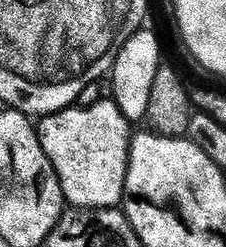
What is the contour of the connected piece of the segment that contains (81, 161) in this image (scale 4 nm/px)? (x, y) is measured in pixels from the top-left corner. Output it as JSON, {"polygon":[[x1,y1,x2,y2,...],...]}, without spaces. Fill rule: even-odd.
{"polygon":[[112,100,96,102,85,110,69,108,57,114,45,114,39,119,40,143,62,184,65,203,77,210,106,210,116,208,125,201,128,180,128,157,132,152,133,123,124,118,123,112]]}

